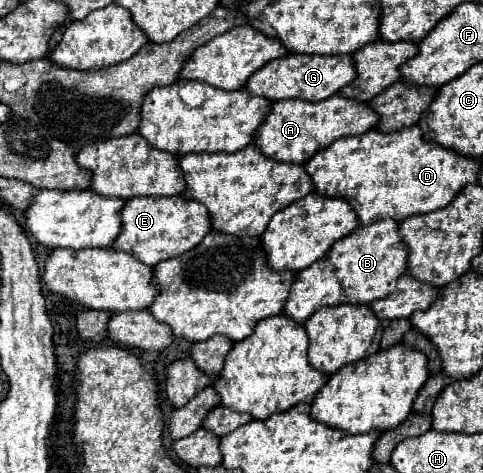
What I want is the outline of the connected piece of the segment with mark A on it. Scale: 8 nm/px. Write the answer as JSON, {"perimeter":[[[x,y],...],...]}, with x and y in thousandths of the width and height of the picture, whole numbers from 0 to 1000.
{"perimeter":[[[702,197],[652,218],[627,209],[594,209],[565,218],[565,235],[536,268],[528,302],[545,319],[545,328],[565,332],[573,340],[636,345],[656,319],[681,311],[689,298],[718,285],[760,281],[785,260],[781,252],[785,243],[764,226],[764,218],[718,209]]]}

